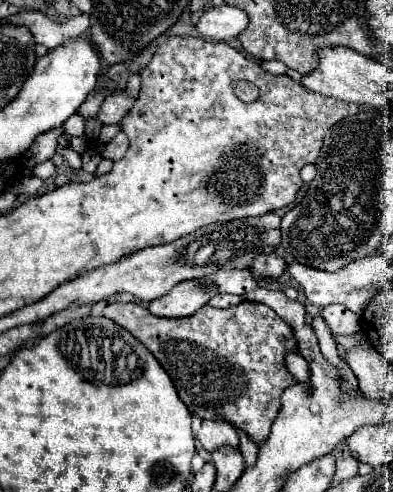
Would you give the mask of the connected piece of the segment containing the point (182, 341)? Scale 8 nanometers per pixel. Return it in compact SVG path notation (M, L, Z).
M243 300L229 308L203 306L187 318L157 318L137 302L109 304L105 318L125 326L171 376L181 400L201 420L225 420L261 446L281 408L281 394L295 378L285 368L287 352L297 350L293 328L269 306Z

